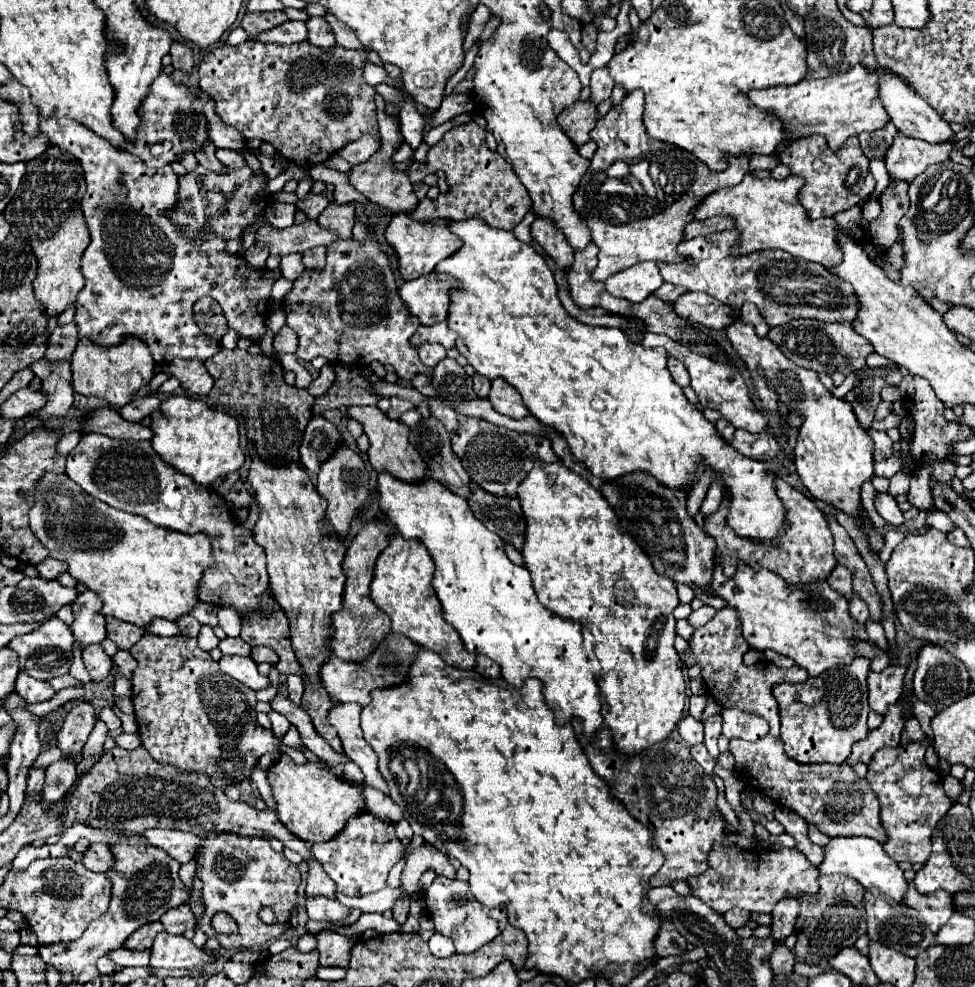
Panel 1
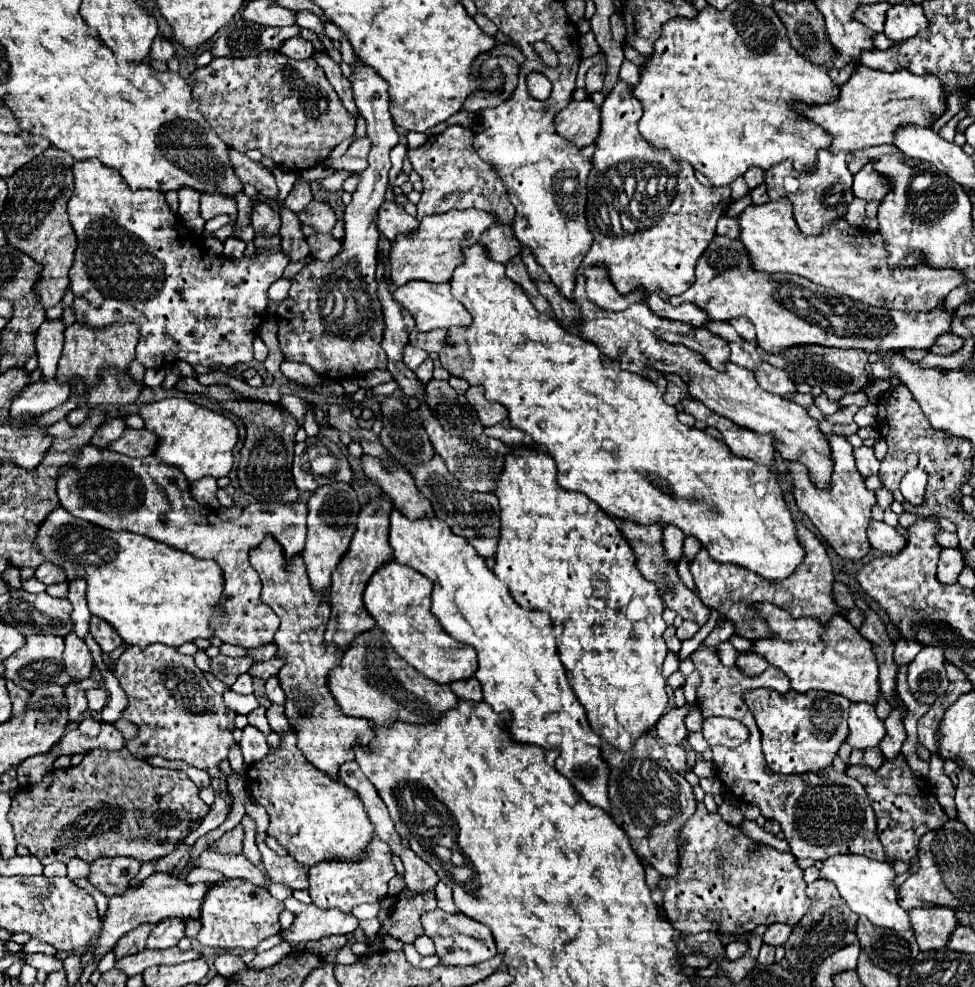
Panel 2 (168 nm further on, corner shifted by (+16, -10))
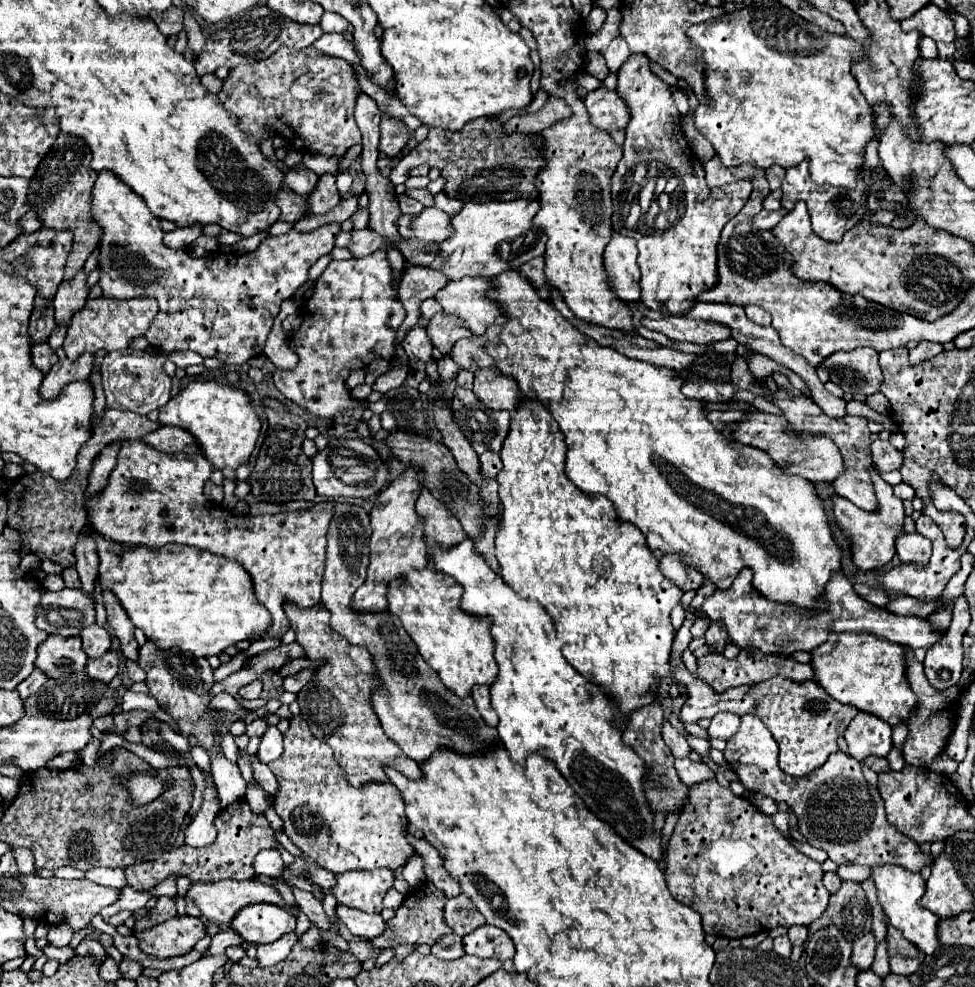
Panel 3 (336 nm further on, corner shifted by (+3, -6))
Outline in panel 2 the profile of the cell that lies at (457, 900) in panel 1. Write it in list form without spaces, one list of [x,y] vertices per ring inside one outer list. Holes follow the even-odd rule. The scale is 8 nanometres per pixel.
[[[434,910],[422,916],[422,924],[426,930],[426,936],[430,936],[436,944],[436,954],[440,956],[442,964],[448,966],[468,966],[468,964],[480,964],[492,956],[496,956],[496,944],[492,938],[492,932],[488,926],[468,920],[468,916],[464,914],[452,914],[452,918],[442,912],[442,910]]]

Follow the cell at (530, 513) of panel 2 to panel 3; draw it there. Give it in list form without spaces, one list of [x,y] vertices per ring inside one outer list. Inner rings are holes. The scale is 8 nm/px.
[[[521,400],[517,414],[513,414],[511,418],[511,428],[509,428],[509,436],[503,442],[503,448],[499,452],[501,460],[503,460],[503,470],[497,476],[499,482],[499,500],[501,500],[501,526],[497,530],[497,538],[495,538],[495,556],[499,560],[501,566],[501,576],[505,580],[505,584],[517,592],[517,596],[521,598],[529,598],[529,600],[537,600],[541,606],[545,606],[545,610],[551,614],[555,628],[557,628],[557,640],[561,644],[561,652],[567,658],[567,662],[581,674],[585,676],[591,684],[601,686],[603,692],[607,694],[607,698],[611,700],[611,704],[619,710],[619,714],[623,716],[631,716],[633,712],[637,712],[637,708],[649,706],[653,702],[657,702],[659,692],[653,690],[653,684],[657,678],[667,678],[671,674],[671,644],[673,644],[673,624],[671,624],[671,610],[681,602],[683,590],[673,584],[669,578],[663,576],[663,572],[659,570],[659,560],[653,556],[653,552],[649,552],[649,546],[645,544],[645,536],[641,536],[639,528],[633,528],[631,524],[621,524],[621,520],[617,520],[617,510],[613,508],[611,500],[605,500],[605,496],[589,496],[583,494],[563,472],[563,464],[565,464],[565,454],[567,454],[567,444],[563,440],[563,434],[557,426],[557,422],[553,420],[553,416],[535,400]]]

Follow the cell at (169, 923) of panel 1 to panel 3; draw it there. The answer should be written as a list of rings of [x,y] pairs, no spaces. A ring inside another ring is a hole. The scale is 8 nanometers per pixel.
[[[185,914],[157,924],[151,930],[137,932],[135,936],[139,938],[139,946],[143,952],[157,958],[169,958],[187,954],[197,944],[197,940],[207,936],[207,932],[205,924],[199,918]]]

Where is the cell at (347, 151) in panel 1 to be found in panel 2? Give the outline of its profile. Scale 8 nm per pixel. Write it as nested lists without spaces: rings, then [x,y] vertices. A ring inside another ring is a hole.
[[[360,138],[360,140],[354,140],[352,142],[352,146],[348,148],[348,156],[358,156],[358,158],[366,158],[368,156],[368,152],[370,152],[370,146],[372,146],[372,142],[370,142],[370,138]]]

